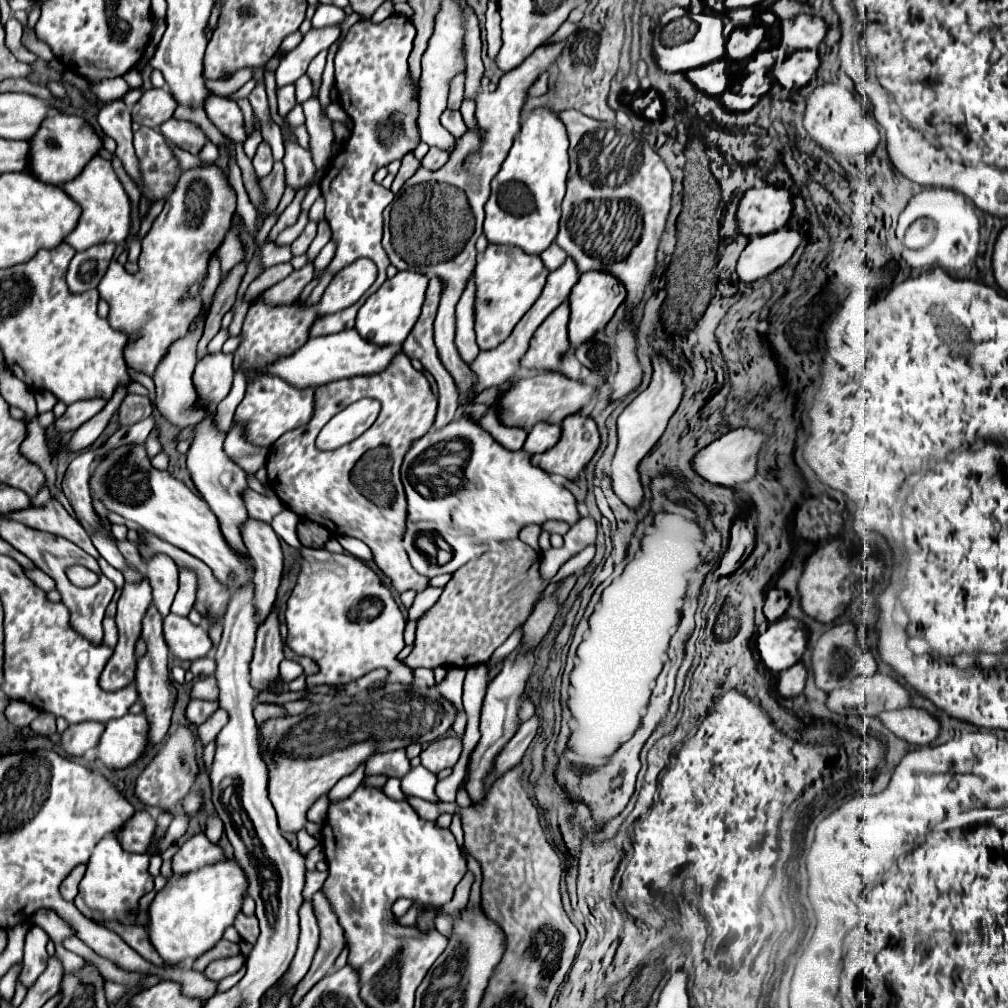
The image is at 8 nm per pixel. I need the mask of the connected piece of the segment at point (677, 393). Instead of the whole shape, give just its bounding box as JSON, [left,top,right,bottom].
[610,352,684,508]

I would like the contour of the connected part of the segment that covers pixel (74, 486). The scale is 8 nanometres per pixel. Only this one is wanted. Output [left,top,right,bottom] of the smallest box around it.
[62,450,98,532]

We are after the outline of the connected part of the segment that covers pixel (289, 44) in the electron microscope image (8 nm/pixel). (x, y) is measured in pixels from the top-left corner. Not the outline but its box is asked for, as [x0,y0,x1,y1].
[278,32,302,56]

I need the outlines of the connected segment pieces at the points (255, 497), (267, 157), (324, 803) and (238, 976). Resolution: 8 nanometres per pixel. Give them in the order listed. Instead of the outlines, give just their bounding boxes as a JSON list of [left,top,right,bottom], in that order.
[[244,490,284,522],[254,150,274,178],[308,796,328,822],[218,966,246,992]]

